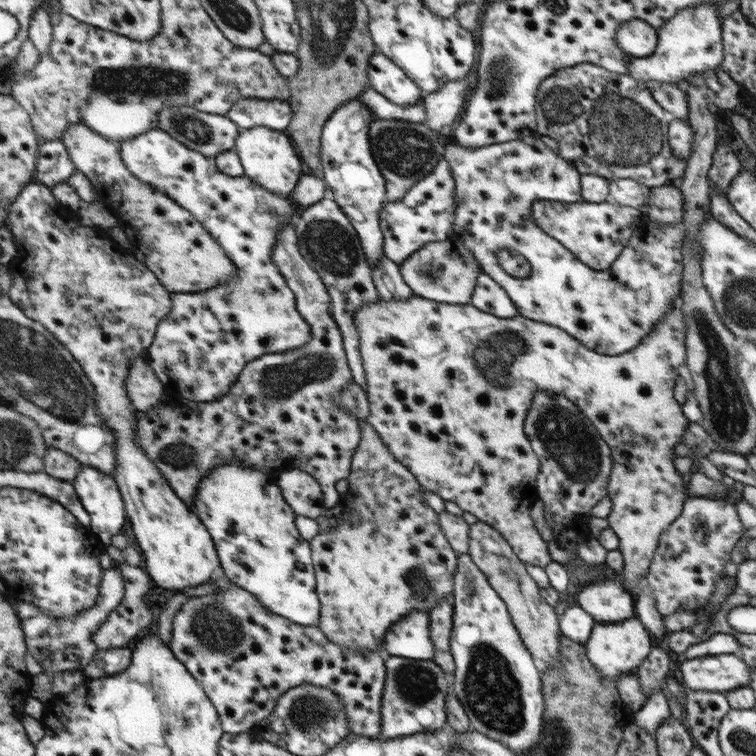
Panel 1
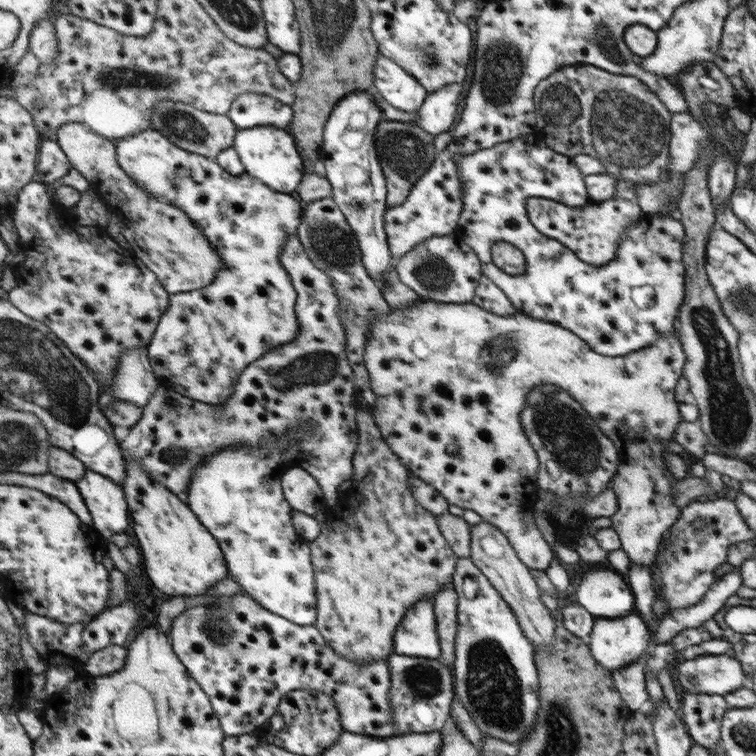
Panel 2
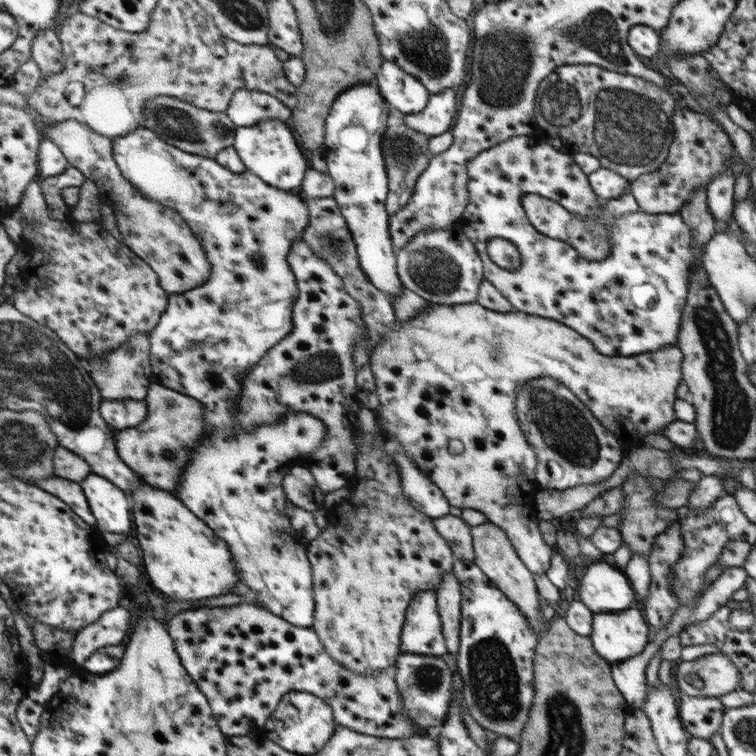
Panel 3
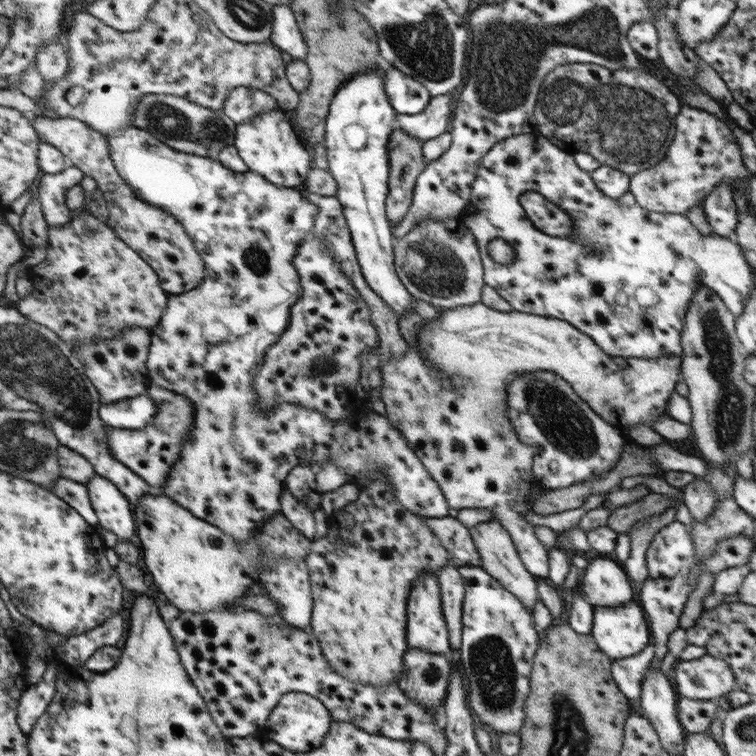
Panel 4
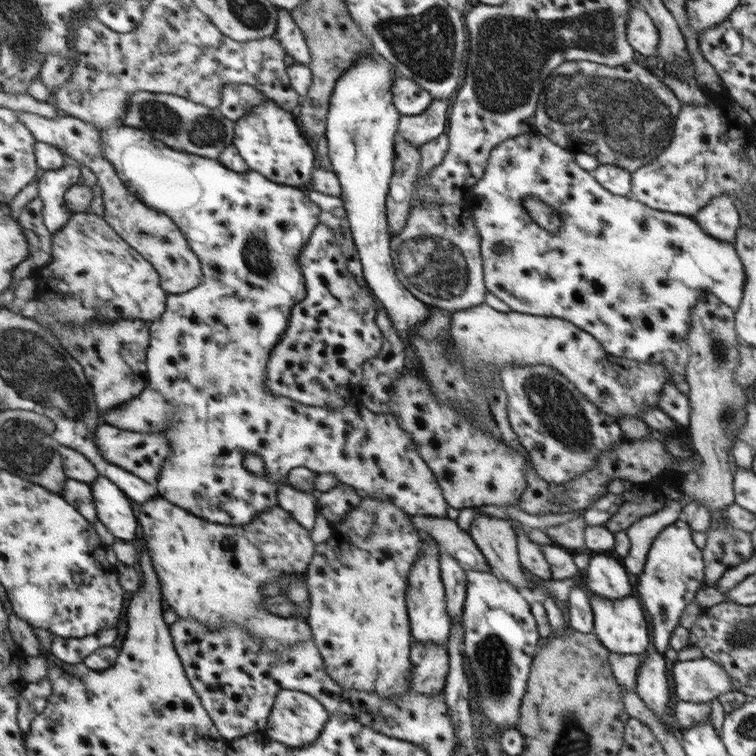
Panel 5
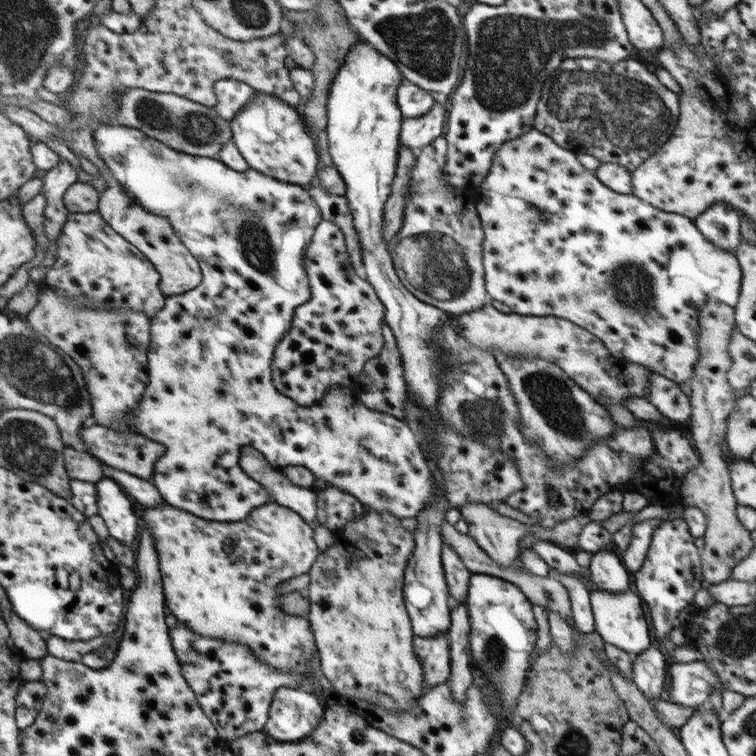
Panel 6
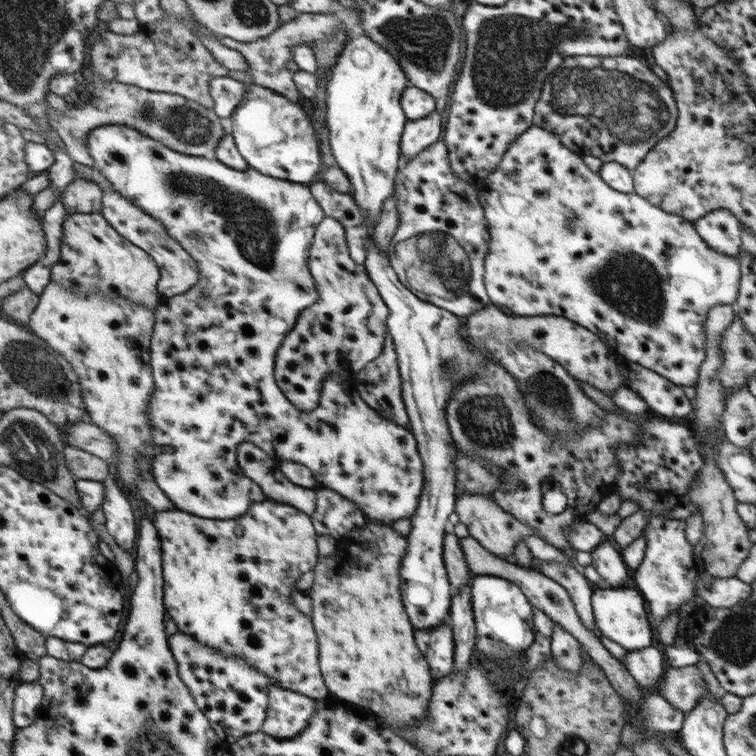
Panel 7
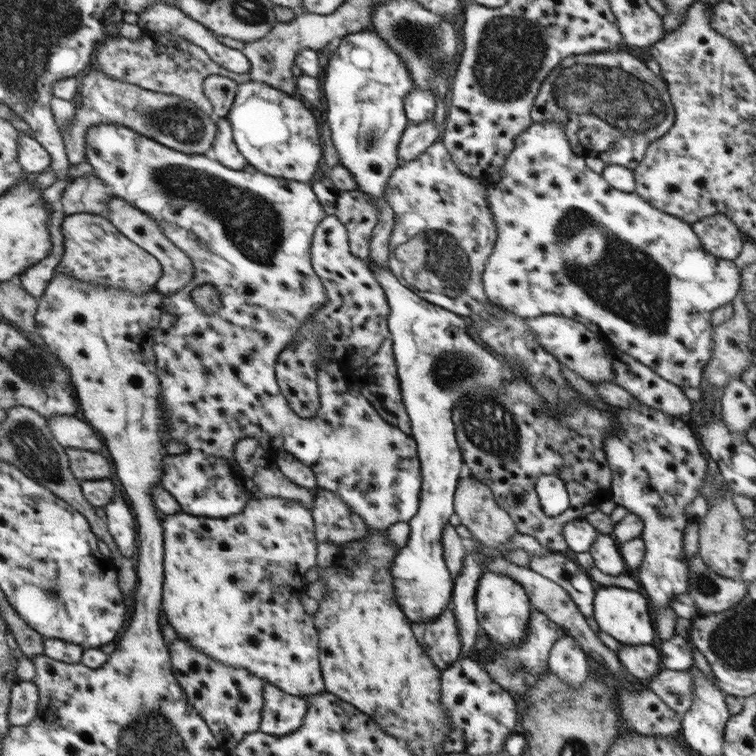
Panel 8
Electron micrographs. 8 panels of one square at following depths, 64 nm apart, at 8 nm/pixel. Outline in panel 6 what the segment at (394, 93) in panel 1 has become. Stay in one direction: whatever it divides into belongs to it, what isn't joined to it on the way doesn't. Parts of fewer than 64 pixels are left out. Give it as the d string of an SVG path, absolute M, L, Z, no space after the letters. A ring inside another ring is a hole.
M404 80L398 87L397 104L404 113L404 118L425 115L434 106L434 97L426 89Z

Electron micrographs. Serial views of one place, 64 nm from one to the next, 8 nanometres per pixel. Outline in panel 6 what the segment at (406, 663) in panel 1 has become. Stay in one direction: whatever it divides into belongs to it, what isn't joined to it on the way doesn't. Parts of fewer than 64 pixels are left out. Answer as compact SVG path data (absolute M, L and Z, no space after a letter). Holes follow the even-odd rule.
M449 632L438 636L416 636L416 652L422 662L425 673L424 688L426 691L434 686L446 683L453 672L452 649L448 640Z

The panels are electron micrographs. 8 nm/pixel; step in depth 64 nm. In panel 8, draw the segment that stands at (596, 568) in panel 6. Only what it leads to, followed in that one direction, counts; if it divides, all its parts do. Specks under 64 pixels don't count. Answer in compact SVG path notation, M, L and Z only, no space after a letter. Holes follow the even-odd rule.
M599 533L590 546L589 553L593 557L594 566L608 576L620 576L625 574L624 570L629 570L628 566L622 568L623 556L620 556L614 540L608 534Z

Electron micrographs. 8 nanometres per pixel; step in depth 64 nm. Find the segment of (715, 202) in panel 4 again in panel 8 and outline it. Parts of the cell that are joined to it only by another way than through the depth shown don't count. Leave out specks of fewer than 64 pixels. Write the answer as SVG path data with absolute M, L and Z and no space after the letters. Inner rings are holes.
M717 214L693 223L693 230L700 237L702 247L717 257L734 260L742 250L740 229L730 216Z

